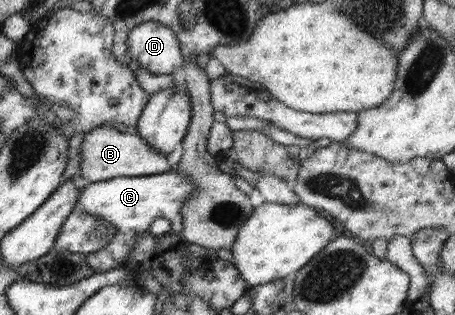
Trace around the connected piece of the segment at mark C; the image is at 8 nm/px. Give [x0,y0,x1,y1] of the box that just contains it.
[75,171,195,272]

